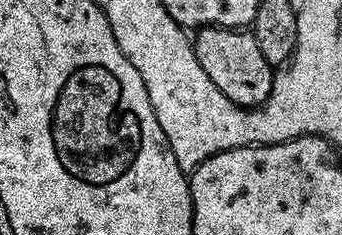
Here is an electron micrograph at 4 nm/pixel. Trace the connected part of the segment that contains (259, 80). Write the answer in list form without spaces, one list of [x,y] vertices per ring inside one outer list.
[[[202,26],[195,34],[196,59],[202,64],[202,72],[214,80],[214,88],[239,106],[261,106],[270,96],[274,67],[262,56],[255,36],[247,29],[227,30],[225,26]]]

